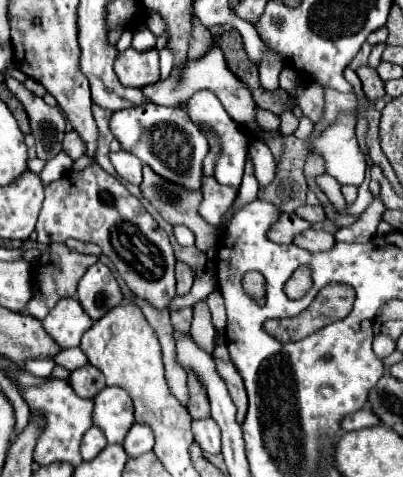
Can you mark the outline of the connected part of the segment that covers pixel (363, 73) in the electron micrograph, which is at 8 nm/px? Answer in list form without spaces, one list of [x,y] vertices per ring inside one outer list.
[[[360,66],[358,70],[356,70],[356,74],[360,76],[360,80],[362,80],[362,86],[364,86],[364,94],[366,94],[366,98],[370,100],[370,102],[374,102],[374,100],[378,100],[378,98],[382,98],[386,92],[384,92],[384,82],[382,82],[382,78],[378,76],[378,72],[374,70],[374,68],[370,68],[370,66]]]

